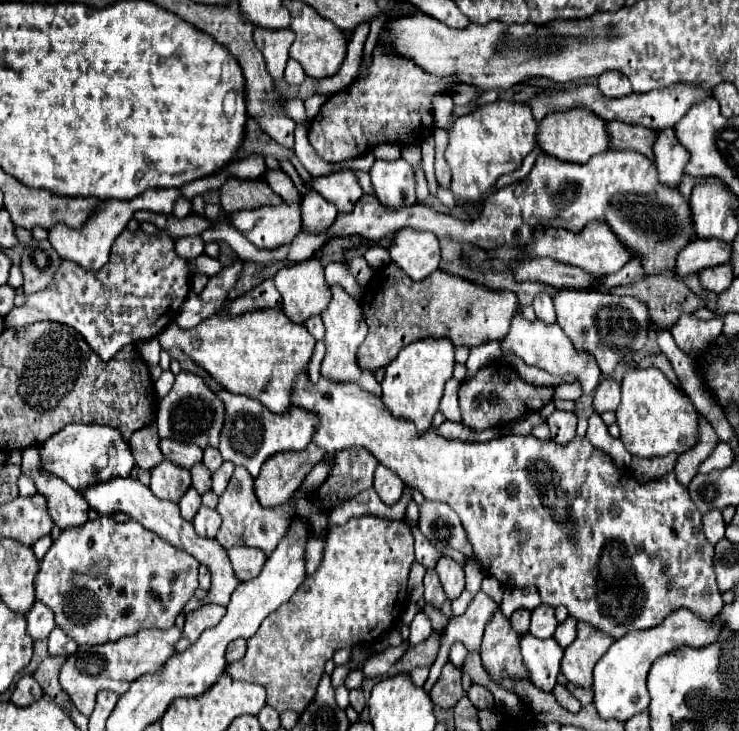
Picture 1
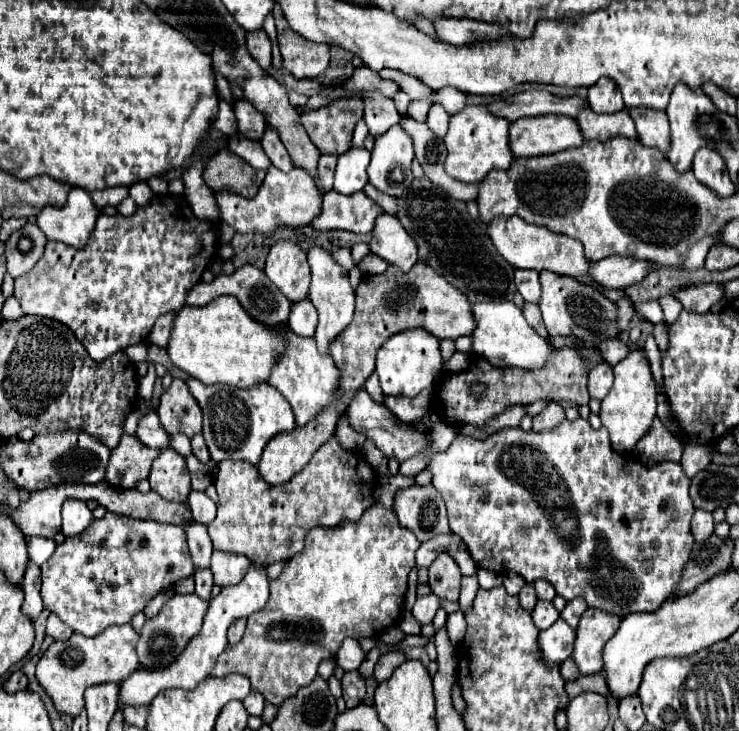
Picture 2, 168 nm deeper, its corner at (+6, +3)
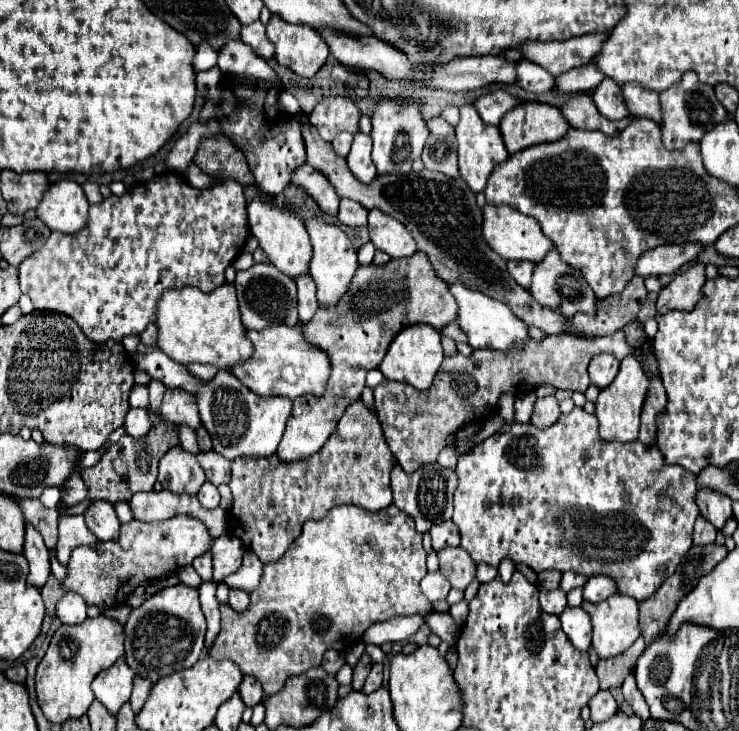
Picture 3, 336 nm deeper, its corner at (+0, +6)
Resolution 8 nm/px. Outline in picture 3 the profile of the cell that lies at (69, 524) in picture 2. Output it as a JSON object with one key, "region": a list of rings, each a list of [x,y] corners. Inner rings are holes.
{"region":[[[97,500],[93,502],[87,510],[85,510],[85,522],[89,526],[89,530],[101,538],[103,542],[107,540],[115,540],[119,536],[119,518],[117,518],[117,512],[115,512],[115,506],[111,502],[103,502],[103,500]]]}

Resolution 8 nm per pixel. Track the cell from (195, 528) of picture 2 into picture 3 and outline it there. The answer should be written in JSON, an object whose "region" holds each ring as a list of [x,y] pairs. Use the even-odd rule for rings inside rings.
{"region":[[[205,552],[203,556],[195,558],[193,568],[195,568],[197,574],[201,576],[201,580],[211,580],[211,572],[213,572],[213,570],[211,570],[211,554]]]}

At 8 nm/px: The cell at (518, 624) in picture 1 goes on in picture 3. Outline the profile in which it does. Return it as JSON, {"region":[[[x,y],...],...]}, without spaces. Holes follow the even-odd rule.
{"region":[[[545,570],[543,574],[539,574],[539,582],[537,582],[541,588],[547,588],[547,590],[555,590],[559,588],[561,584],[561,572],[559,570]]]}

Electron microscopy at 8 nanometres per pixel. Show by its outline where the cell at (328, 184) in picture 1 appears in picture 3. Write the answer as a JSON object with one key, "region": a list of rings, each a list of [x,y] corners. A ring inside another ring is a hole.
{"region":[[[357,134],[351,146],[351,152],[347,156],[347,164],[351,172],[361,180],[361,182],[371,182],[377,176],[375,164],[371,160],[371,136],[367,134]]]}

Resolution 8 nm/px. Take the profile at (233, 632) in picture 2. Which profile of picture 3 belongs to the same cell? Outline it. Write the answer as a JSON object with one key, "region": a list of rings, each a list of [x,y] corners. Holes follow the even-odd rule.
{"region":[[[229,588],[229,604],[233,610],[243,612],[249,606],[249,594],[241,588]]]}

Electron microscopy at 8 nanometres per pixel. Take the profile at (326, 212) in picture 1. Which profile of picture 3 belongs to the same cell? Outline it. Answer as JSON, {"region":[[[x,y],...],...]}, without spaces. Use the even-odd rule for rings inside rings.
{"region":[[[337,134],[331,144],[333,144],[333,150],[335,150],[341,158],[345,158],[345,156],[349,154],[351,142],[353,142],[353,136],[351,136],[351,134]]]}

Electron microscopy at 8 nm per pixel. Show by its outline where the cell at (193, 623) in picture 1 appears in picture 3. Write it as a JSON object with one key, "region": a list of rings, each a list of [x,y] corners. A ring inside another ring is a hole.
{"region":[[[187,584],[167,586],[145,600],[143,606],[133,608],[123,626],[125,632],[125,660],[127,666],[151,682],[163,676],[193,666],[203,654],[205,616],[199,606],[197,588]]]}

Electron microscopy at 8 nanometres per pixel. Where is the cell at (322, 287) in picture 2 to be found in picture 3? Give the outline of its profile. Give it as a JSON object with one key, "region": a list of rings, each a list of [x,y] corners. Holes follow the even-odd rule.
{"region":[[[309,218],[309,220],[305,220],[305,228],[311,236],[313,254],[311,254],[311,262],[309,262],[309,274],[313,276],[313,280],[317,284],[317,300],[323,306],[335,306],[347,292],[349,282],[355,276],[355,270],[359,268],[357,252],[355,252],[351,240],[347,238],[347,234],[335,224],[327,224],[321,218]]]}

